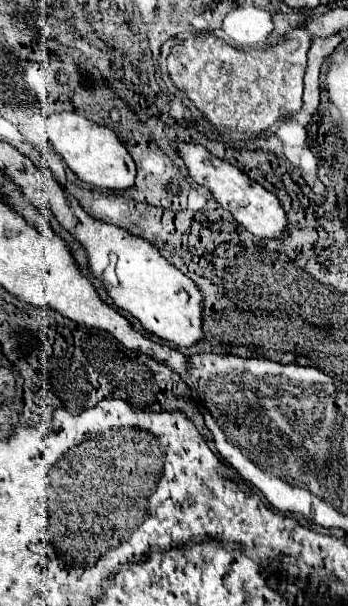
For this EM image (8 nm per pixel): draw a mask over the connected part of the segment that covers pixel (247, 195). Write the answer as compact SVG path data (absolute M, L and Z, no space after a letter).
M175 143L179 155L183 157L191 177L199 183L205 185L215 199L219 201L219 205L227 211L231 211L231 215L235 217L235 221L239 225L243 225L249 233L265 237L265 239L287 239L289 231L287 231L287 213L281 207L279 199L267 191L263 185L259 185L257 181L249 179L239 167L231 165L225 159L219 159L215 155L211 155L203 145L195 145L195 143Z

